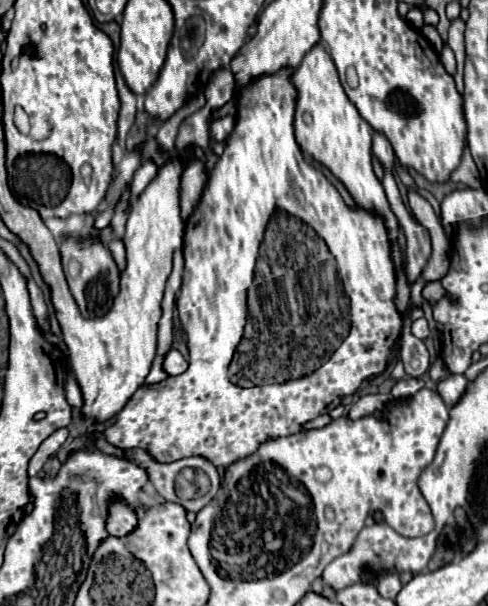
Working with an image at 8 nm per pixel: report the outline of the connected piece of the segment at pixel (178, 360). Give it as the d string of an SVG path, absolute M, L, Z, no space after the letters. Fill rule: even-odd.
M171 349L165 353L165 359L163 359L163 371L167 375L179 375L187 369L187 361L185 357L177 351L177 349Z

